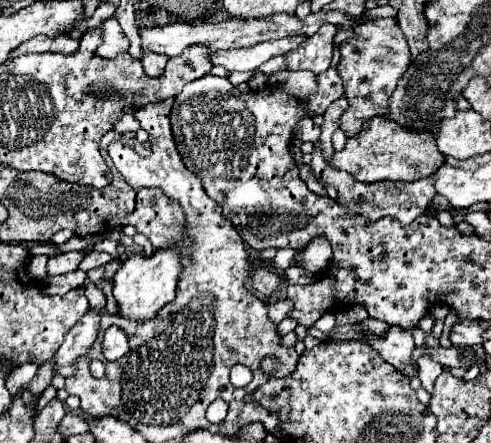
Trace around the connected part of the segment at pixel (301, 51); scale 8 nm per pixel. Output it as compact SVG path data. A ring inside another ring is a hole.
M322 25L320 31L312 37L306 37L306 41L302 41L302 45L298 45L298 49L284 53L286 59L286 69L296 71L296 69L310 69L312 73L322 73L330 67L330 59L332 59L332 39L336 35L336 25Z

